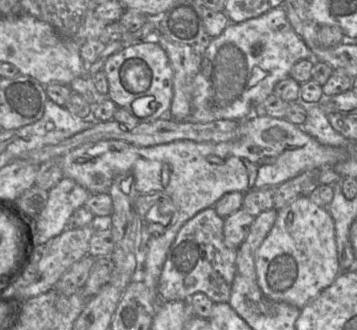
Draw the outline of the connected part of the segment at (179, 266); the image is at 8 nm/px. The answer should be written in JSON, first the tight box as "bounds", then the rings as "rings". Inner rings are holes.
{"bounds":[158,207,237,303],"rings":[[[208,207],[184,223],[172,243],[158,282],[158,296],[161,301],[189,301],[197,292],[206,294],[214,303],[229,301],[232,283],[236,274],[237,249],[224,244],[224,218],[220,217],[214,207]]]}

